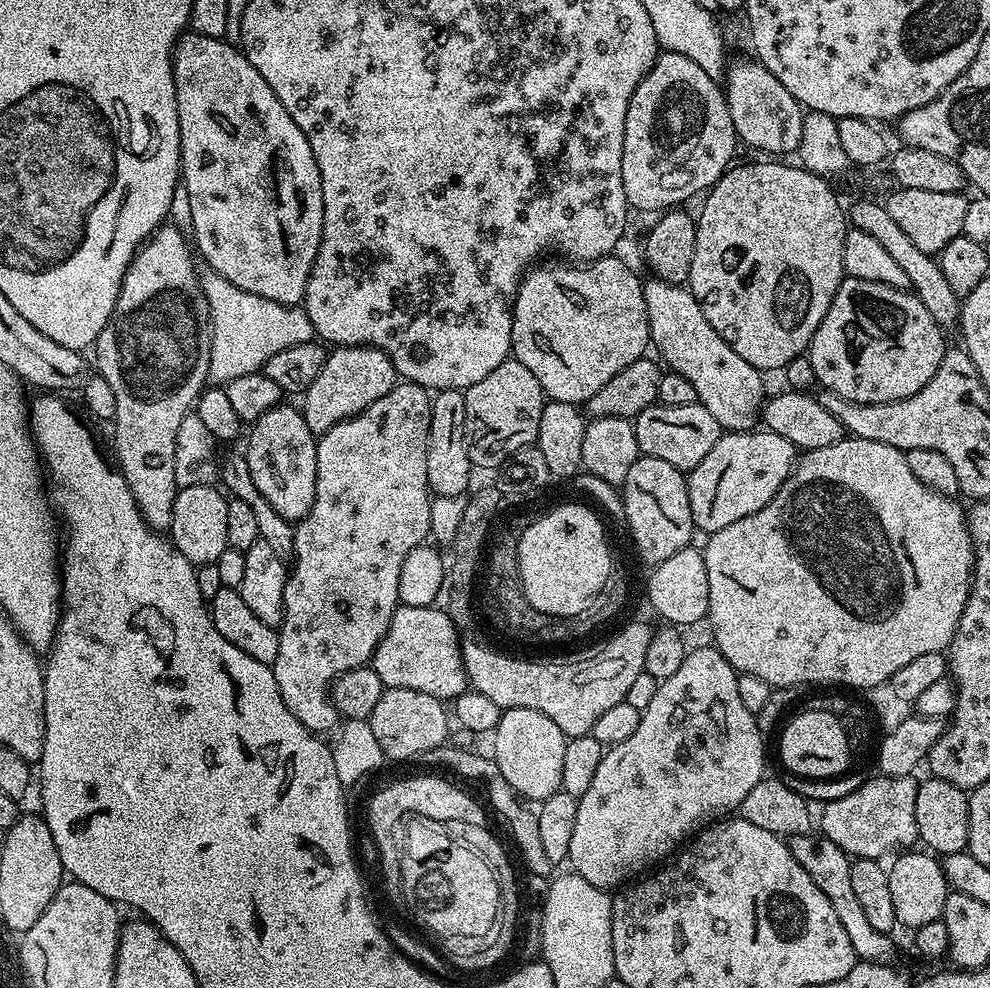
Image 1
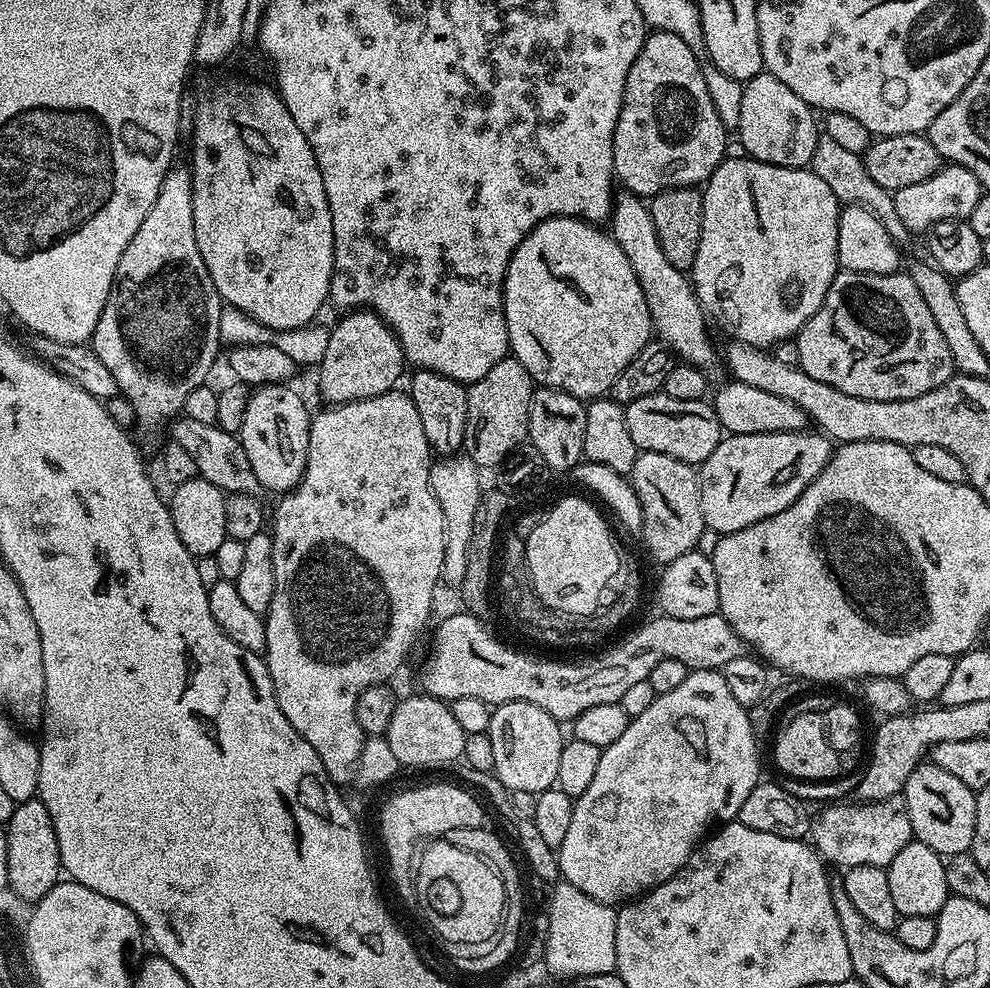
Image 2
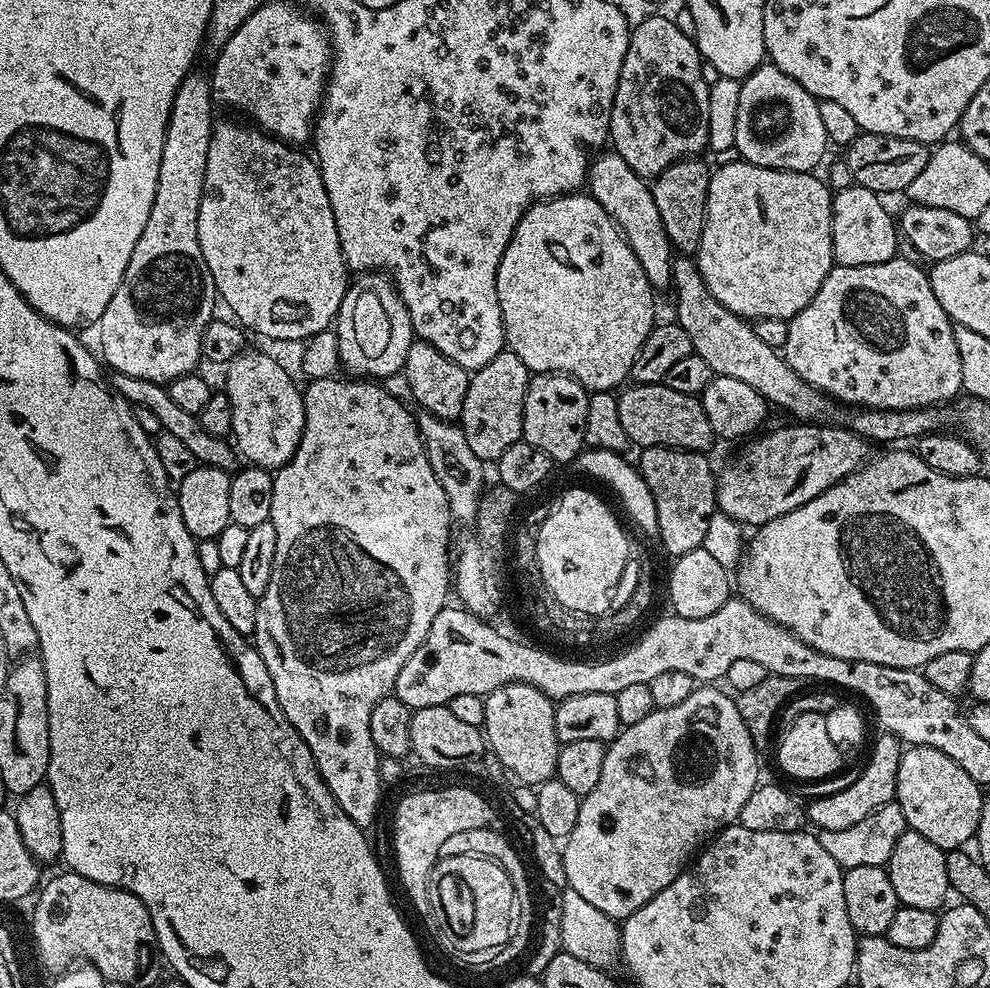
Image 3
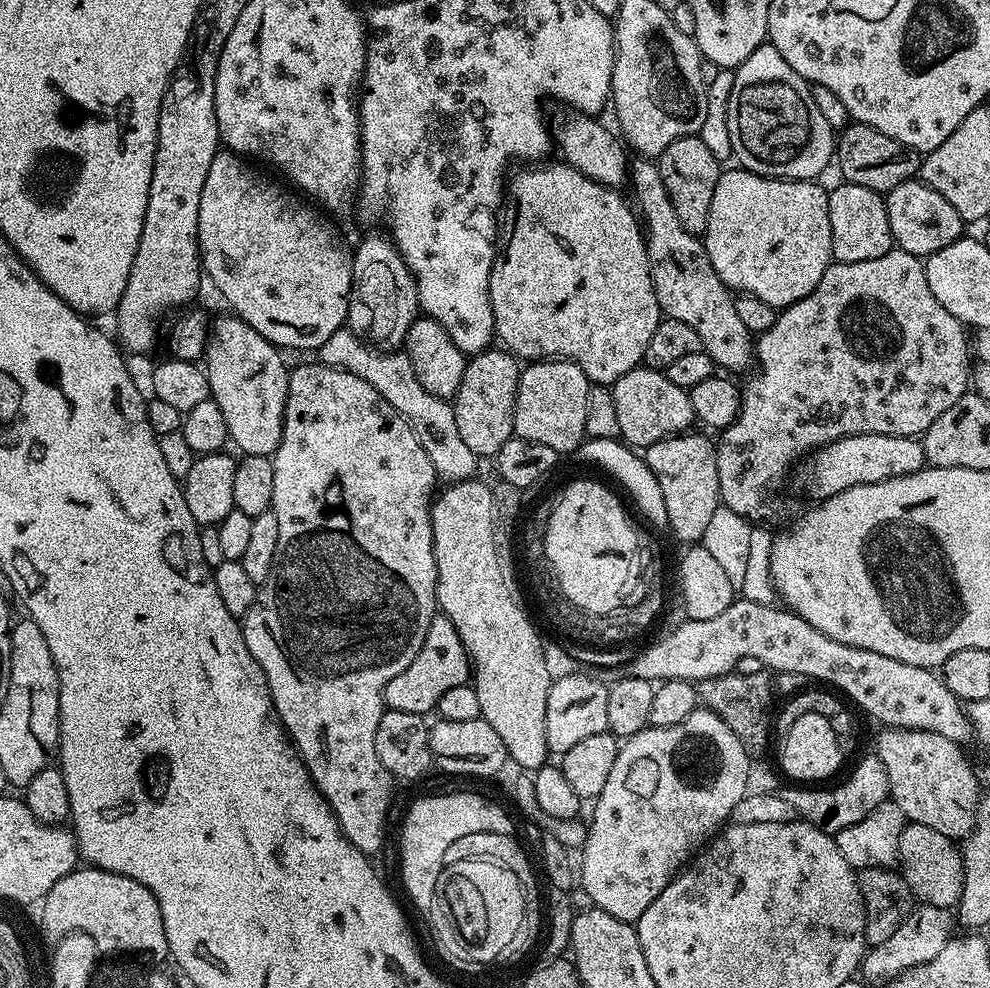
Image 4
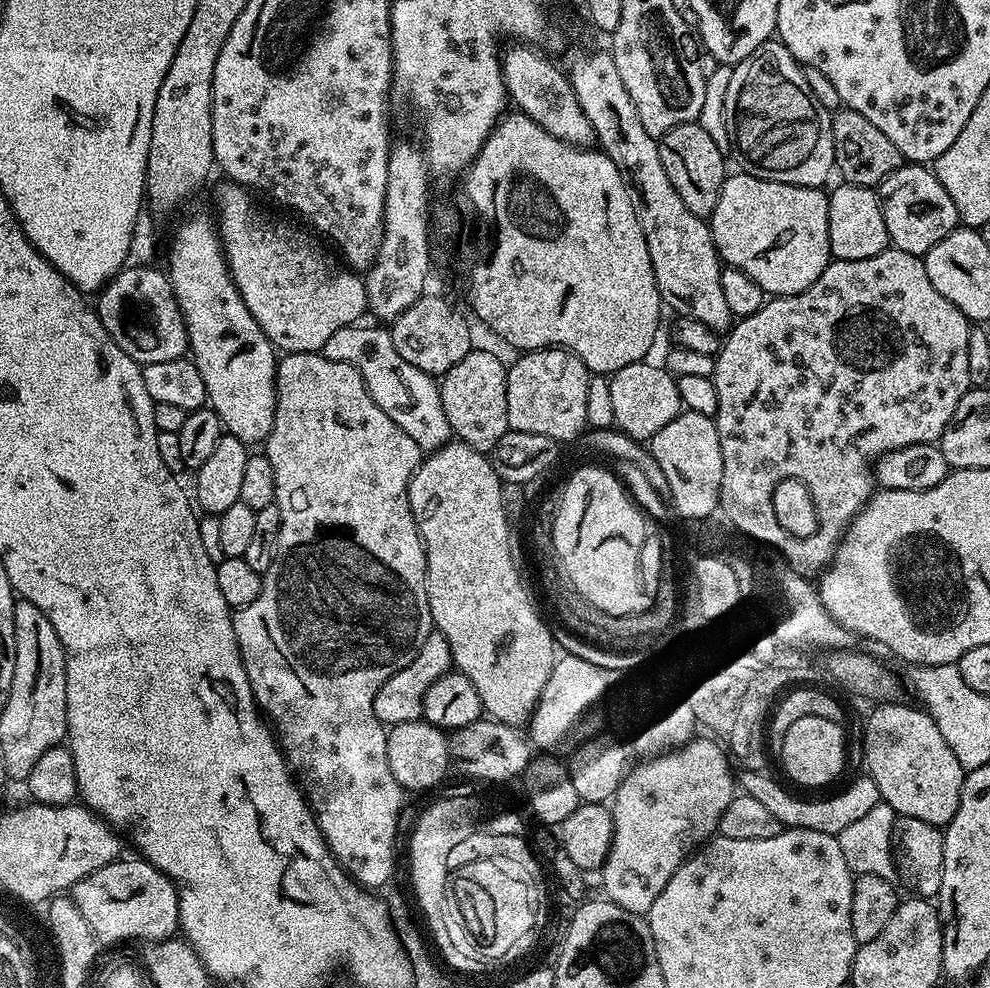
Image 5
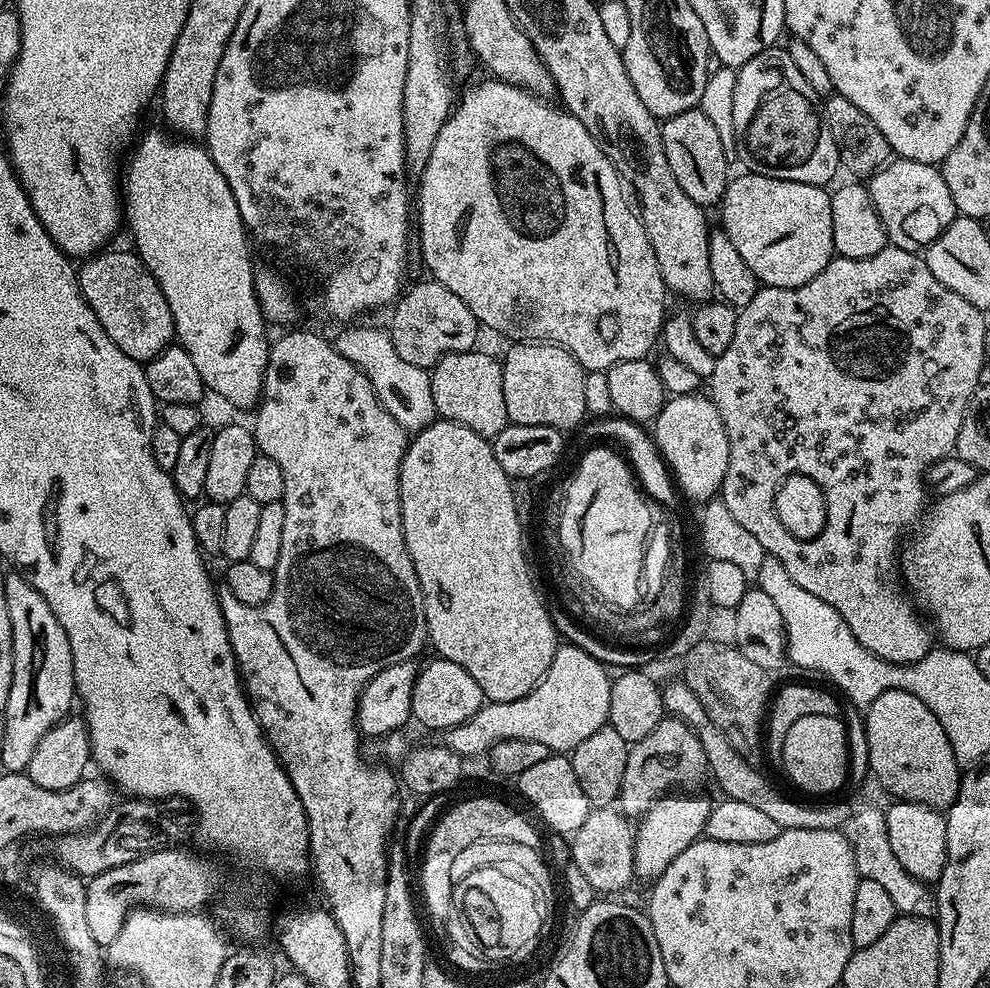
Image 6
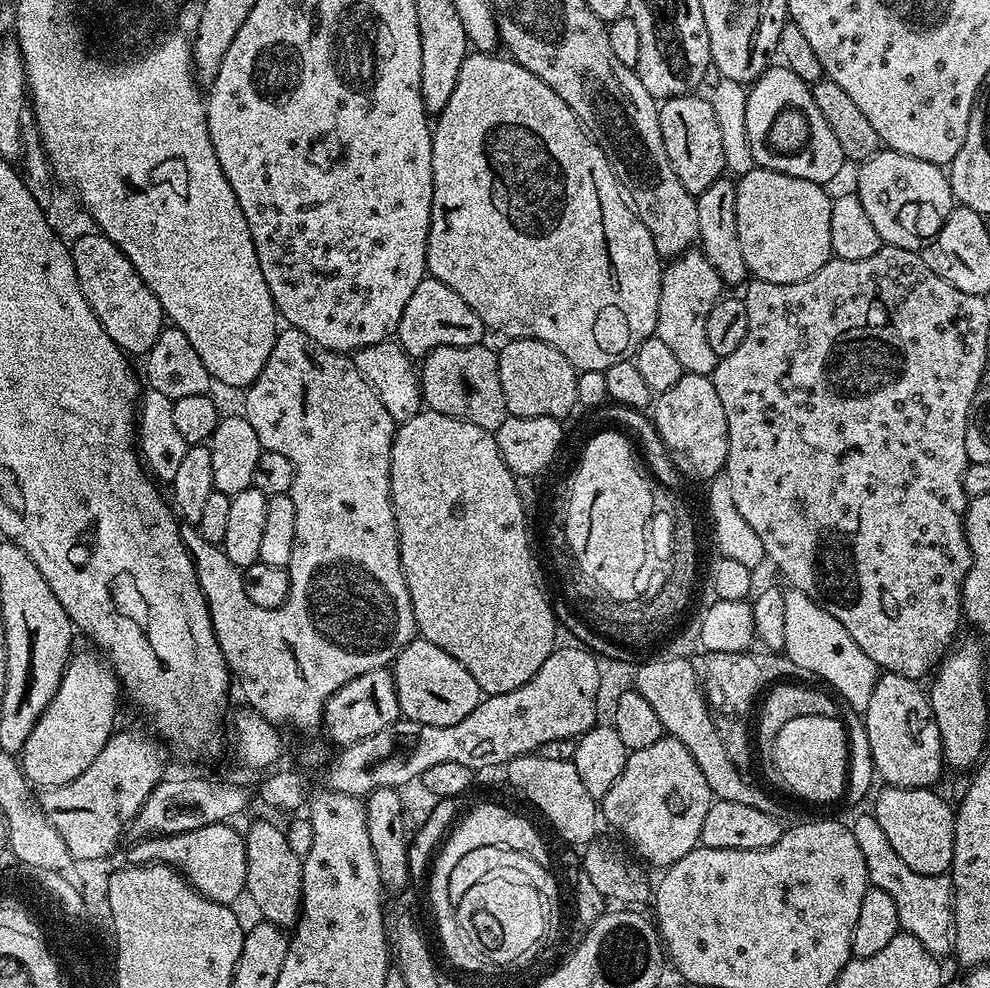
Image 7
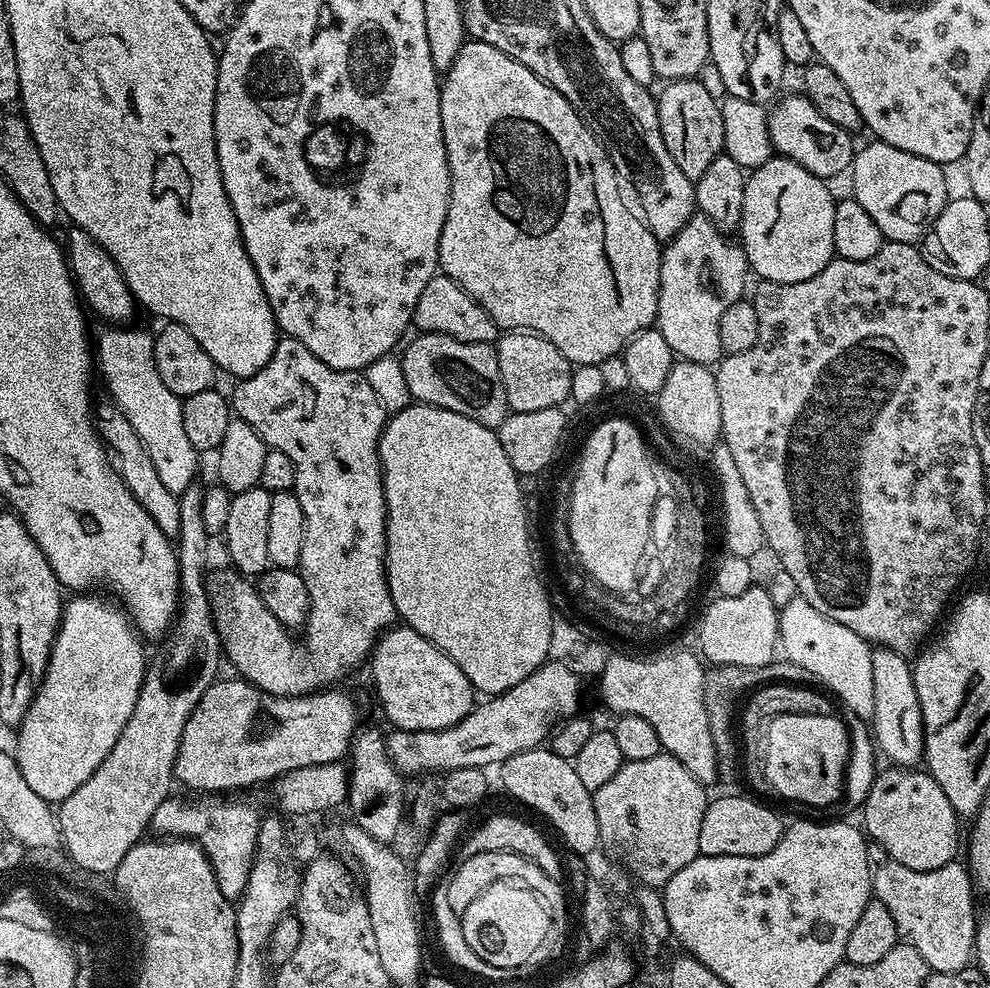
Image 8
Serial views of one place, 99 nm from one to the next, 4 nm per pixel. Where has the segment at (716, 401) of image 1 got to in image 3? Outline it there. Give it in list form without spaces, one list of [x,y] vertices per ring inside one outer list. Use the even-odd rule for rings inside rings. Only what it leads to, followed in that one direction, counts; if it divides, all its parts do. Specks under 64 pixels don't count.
[[[604,150],[600,156],[588,166],[587,191],[610,214],[610,218],[626,238],[630,250],[634,250],[634,258],[642,262],[642,270],[652,283],[653,289],[667,289],[672,283],[672,262],[674,249],[666,234],[666,226],[662,226],[662,217],[658,215],[658,206],[654,202],[649,181],[645,177],[634,174],[626,162],[615,150]]]

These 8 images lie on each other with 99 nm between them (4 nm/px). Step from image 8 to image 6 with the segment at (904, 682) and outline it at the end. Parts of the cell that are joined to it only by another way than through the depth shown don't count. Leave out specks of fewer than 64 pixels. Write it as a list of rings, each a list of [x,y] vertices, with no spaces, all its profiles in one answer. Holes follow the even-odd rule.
[[[886,690],[882,694],[878,694],[878,698],[874,698],[874,702],[868,705],[866,715],[864,716],[864,726],[866,734],[866,742],[869,744],[869,769],[871,775],[876,775],[876,780],[888,792],[893,792],[896,800],[909,800],[915,804],[925,804],[931,808],[939,808],[947,810],[951,808],[952,803],[958,798],[958,790],[960,789],[960,781],[962,779],[962,765],[956,761],[954,750],[950,746],[950,738],[946,738],[946,730],[942,730],[942,722],[938,722],[938,718],[930,710],[930,706],[926,706],[926,702],[922,702],[922,698],[914,698],[914,694],[910,694],[906,690]]]

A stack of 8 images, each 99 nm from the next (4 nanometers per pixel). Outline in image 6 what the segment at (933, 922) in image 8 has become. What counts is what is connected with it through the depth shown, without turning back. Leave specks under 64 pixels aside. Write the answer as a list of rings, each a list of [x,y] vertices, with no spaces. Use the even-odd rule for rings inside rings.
[[[864,808],[861,812],[853,811],[848,817],[847,824],[842,831],[847,836],[850,846],[854,850],[854,862],[856,863],[857,873],[863,879],[870,882],[879,882],[886,889],[897,913],[900,914],[920,914],[925,911],[924,907],[929,907],[930,892],[923,883],[915,880],[906,870],[902,870],[902,862],[894,858],[894,850],[890,847],[890,834],[886,834],[885,809]]]

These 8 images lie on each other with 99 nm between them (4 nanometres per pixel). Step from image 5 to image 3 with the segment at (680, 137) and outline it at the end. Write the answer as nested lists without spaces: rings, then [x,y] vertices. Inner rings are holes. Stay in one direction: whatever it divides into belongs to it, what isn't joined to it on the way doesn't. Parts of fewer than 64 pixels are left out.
[[[689,158],[674,162],[651,181],[650,187],[654,202],[658,206],[658,215],[662,217],[662,226],[666,226],[666,234],[677,253],[695,254],[700,248],[706,222],[709,175],[710,168],[707,168],[700,158]]]

